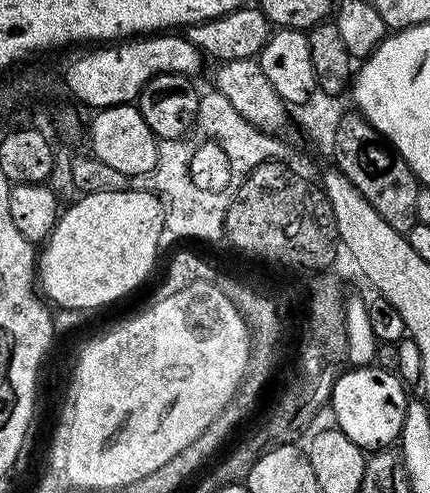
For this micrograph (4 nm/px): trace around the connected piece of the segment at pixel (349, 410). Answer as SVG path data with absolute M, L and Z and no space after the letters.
M355 366L343 371L333 386L329 401L336 414L337 428L364 450L383 450L398 441L409 399L408 389L398 375L379 367Z

